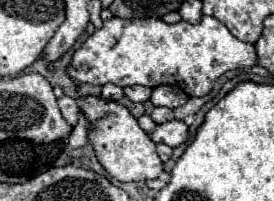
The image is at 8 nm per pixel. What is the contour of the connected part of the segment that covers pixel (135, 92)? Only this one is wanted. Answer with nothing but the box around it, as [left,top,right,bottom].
[124,86,152,102]

